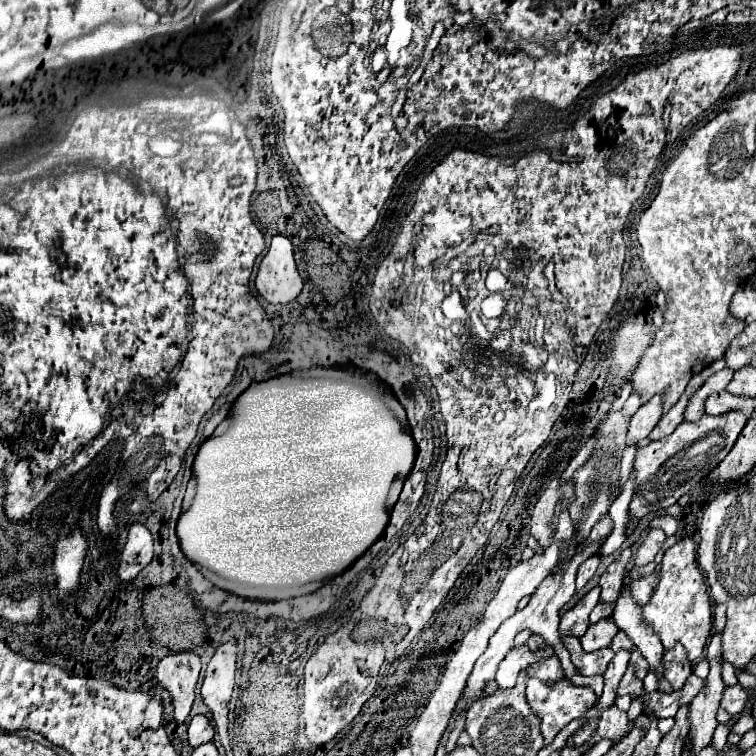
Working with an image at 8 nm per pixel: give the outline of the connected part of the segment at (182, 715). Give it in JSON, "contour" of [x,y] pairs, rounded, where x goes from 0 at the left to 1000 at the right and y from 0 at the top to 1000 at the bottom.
{"contour":[[[228,864],[209,877],[206,898],[225,917],[230,954],[238,959],[251,946],[257,930],[257,909],[265,890],[265,869],[257,864]]]}

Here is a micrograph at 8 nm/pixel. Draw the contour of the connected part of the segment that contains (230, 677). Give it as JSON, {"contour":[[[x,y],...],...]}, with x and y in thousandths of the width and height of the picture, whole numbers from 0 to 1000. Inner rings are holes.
{"contour":[[[307,848],[291,853],[278,872],[267,903],[267,925],[280,940],[291,983],[299,999],[307,996],[302,978],[302,930],[310,911],[310,888],[312,888],[312,853]]]}

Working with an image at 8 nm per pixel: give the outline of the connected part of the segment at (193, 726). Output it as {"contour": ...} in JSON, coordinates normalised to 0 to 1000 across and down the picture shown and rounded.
{"contour":[[[270,946],[254,948],[254,954],[249,959],[249,983],[254,988],[262,988],[267,983],[280,980],[280,975],[283,975],[283,962],[278,959],[278,954]]]}

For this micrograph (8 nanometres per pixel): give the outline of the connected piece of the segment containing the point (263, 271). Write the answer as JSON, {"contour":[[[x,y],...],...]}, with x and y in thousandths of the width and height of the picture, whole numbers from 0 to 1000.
{"contour":[[[362,311],[357,327],[344,345],[339,364],[339,385],[354,401],[381,401],[399,385],[399,369],[386,340],[386,321],[376,311]]]}

